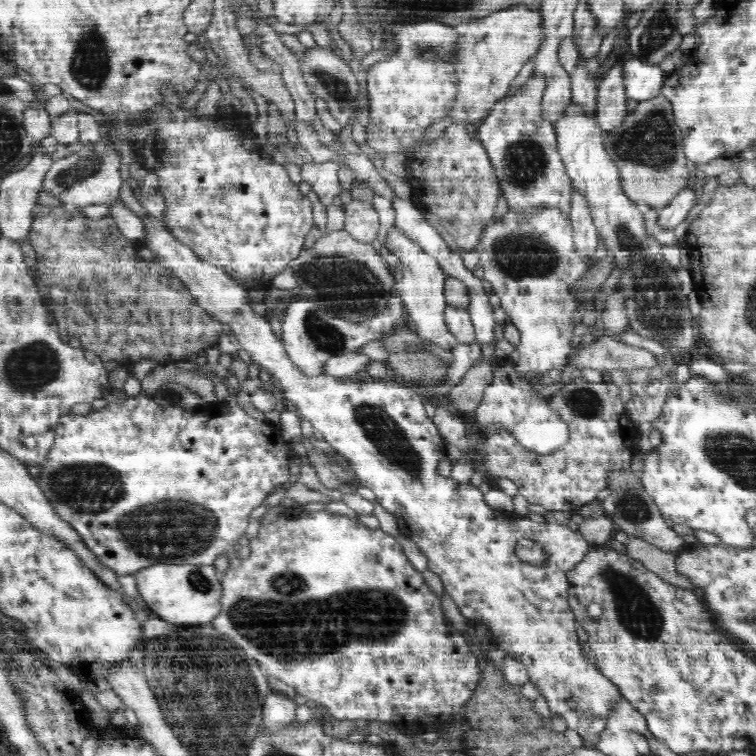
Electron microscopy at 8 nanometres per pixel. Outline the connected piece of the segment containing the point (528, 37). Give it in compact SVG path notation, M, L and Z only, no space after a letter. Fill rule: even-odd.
M516 5L492 12L484 18L458 24L458 56L455 60L458 75L458 94L450 110L450 118L458 123L479 123L504 98L510 84L520 74L522 67L543 46L544 27L542 13L524 5Z

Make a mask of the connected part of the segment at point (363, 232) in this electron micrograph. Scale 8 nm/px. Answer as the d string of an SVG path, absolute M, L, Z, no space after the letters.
M354 201L344 206L344 230L356 240L372 243L380 230L378 213L370 201Z

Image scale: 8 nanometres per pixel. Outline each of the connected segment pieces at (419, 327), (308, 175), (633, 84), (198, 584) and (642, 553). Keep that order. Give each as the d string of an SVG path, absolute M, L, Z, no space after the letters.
M396 226L388 230L385 246L393 252L394 256L397 256L398 263L402 264L402 279L395 281L392 292L403 300L406 312L408 312L410 320L414 322L418 335L443 349L455 348L458 345L456 337L448 330L446 321L443 319L447 305L444 282L448 276L440 268L436 258L426 254L418 243Z
M336 161L304 163L301 166L303 186L312 189L324 206L337 201L342 188L339 183L340 165Z
M634 57L624 62L622 75L624 75L626 95L640 102L660 95L662 85L668 77L658 65L649 64Z
M160 564L133 574L138 592L148 604L148 615L172 624L212 622L221 611L221 574L214 565Z
M640 538L630 540L626 546L626 554L633 560L641 562L650 572L662 580L680 587L681 589L696 590L693 582L677 573L677 554L658 548Z

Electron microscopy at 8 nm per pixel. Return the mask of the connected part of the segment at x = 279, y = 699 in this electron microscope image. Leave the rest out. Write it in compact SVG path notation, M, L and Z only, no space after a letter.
M271 690L262 706L262 726L267 734L274 734L295 720L298 706L294 699Z

